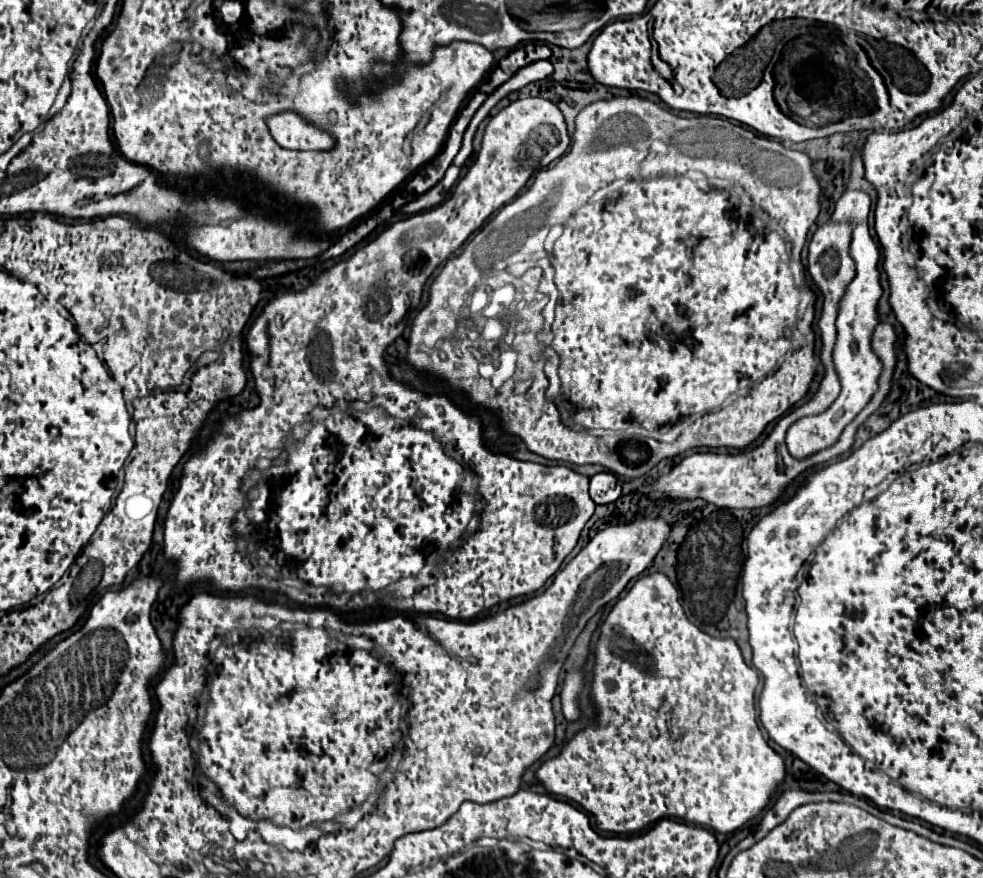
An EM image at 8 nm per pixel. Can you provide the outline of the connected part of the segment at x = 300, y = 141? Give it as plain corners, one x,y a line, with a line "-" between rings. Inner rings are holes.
282,112
272,118
268,118
268,128
272,132
272,138
282,146
290,150
328,150
334,146
334,140
308,124
304,118
300,118
296,112

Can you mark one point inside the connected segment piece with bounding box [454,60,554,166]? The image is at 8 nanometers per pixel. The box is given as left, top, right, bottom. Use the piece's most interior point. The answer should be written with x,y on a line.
540,69

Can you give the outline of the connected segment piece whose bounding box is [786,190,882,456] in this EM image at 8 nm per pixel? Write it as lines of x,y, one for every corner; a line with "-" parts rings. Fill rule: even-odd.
844,190
844,194
838,198
834,206
832,220
834,222
850,222
854,226
852,230
852,242
850,242
850,258
856,264
856,276
846,286
846,292
838,304
838,318
836,318
836,346
832,352
834,368
840,378
840,396
836,402
832,402
830,408
826,408
820,414
806,416
802,420
796,420
788,432
786,432
786,446
792,456
810,456
812,452
818,452
820,448
828,448
828,444
834,444
844,426
866,406
866,402
876,392
878,376
882,370
882,364
878,356
870,348
870,336
874,326
878,324
876,316
876,304
882,296
880,288
880,272
878,272
878,246
874,244
870,232
868,232
868,214
870,214
870,198
868,194
860,190

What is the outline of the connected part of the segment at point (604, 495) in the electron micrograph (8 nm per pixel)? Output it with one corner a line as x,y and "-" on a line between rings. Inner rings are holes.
598,472
590,478
590,496
596,504
610,504
620,496
620,478
612,472

